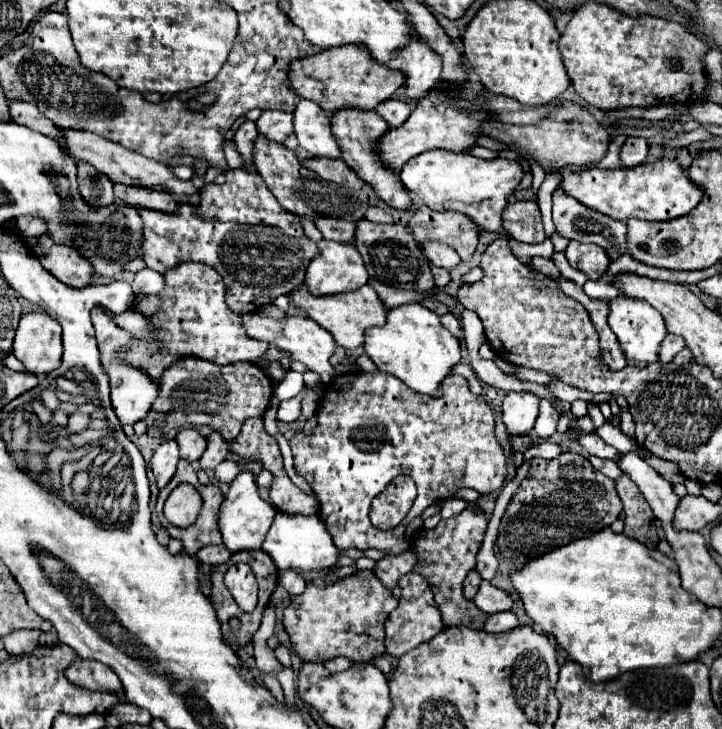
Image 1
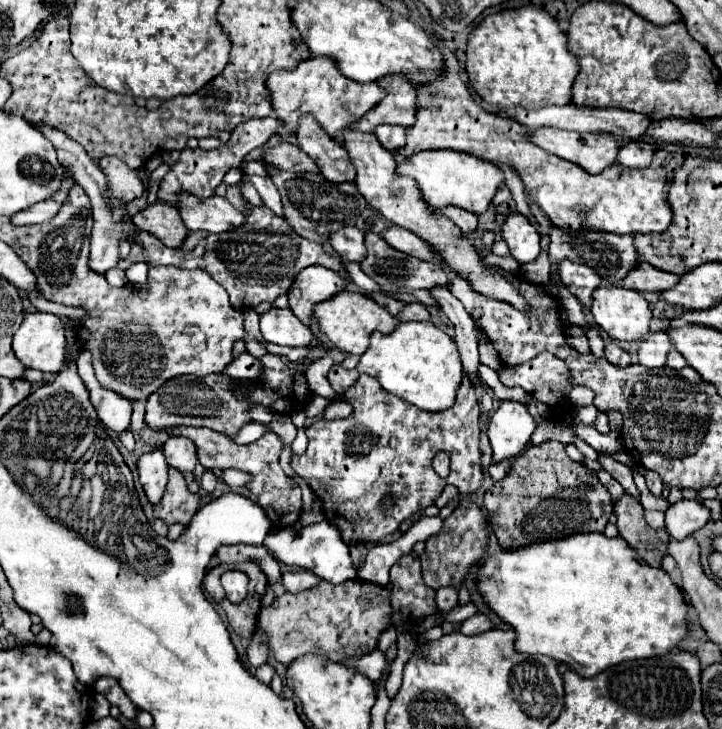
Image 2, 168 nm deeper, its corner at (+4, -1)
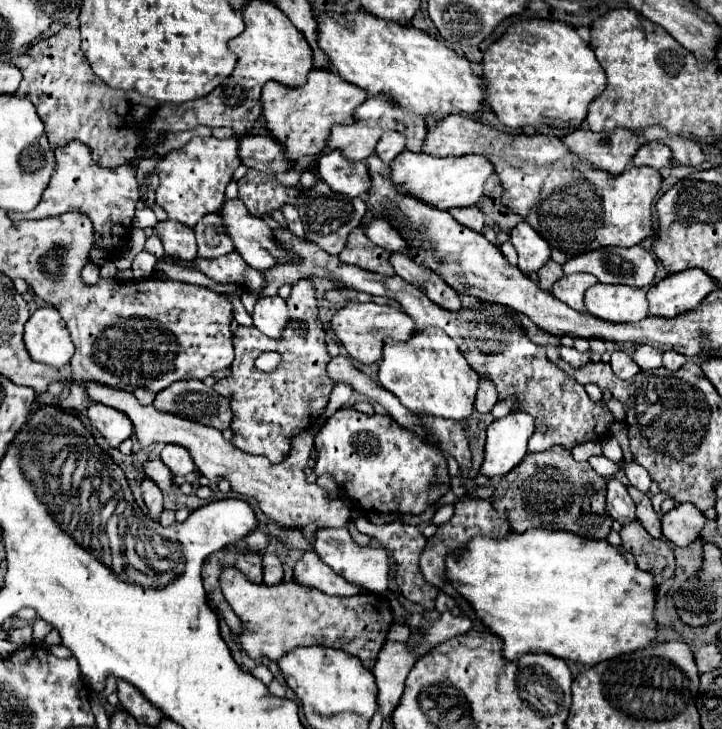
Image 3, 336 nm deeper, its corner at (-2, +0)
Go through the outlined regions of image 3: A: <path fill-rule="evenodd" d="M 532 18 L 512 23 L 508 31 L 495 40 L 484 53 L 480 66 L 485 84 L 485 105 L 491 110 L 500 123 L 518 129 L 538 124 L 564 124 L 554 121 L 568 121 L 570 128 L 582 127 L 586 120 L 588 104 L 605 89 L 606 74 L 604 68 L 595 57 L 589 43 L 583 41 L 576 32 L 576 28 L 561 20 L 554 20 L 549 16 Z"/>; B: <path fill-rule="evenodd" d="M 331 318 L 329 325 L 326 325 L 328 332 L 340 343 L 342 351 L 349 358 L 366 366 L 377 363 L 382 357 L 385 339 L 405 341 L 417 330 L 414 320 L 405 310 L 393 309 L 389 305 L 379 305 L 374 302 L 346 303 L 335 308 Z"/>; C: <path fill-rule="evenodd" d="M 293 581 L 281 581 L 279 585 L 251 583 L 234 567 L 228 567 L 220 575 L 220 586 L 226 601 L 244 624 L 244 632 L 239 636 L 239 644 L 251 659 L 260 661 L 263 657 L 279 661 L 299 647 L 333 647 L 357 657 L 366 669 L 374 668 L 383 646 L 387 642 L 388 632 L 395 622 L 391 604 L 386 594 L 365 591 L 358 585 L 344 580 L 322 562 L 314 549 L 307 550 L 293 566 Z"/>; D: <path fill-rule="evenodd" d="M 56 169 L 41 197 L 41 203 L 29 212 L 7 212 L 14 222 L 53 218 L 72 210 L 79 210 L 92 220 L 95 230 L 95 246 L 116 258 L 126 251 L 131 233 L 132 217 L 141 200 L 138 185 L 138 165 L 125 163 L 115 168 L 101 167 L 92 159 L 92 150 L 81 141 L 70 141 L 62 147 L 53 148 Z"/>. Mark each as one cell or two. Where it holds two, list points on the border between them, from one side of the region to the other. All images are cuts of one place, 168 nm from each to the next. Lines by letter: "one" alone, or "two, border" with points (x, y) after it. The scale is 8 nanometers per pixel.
A: one
B: one
C: two, border (294, 580), (299, 584), (318, 588), (333, 595), (349, 596), (363, 590)
D: one

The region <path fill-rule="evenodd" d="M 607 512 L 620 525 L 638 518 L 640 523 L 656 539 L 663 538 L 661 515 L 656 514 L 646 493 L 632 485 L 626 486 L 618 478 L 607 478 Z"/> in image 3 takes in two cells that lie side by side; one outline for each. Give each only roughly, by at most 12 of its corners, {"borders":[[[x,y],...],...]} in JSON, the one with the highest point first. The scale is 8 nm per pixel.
{"borders":[[[607,478],[608,514],[620,525],[637,518],[627,486]],[[632,485],[627,491],[646,532],[663,538],[661,515],[650,497]]]}

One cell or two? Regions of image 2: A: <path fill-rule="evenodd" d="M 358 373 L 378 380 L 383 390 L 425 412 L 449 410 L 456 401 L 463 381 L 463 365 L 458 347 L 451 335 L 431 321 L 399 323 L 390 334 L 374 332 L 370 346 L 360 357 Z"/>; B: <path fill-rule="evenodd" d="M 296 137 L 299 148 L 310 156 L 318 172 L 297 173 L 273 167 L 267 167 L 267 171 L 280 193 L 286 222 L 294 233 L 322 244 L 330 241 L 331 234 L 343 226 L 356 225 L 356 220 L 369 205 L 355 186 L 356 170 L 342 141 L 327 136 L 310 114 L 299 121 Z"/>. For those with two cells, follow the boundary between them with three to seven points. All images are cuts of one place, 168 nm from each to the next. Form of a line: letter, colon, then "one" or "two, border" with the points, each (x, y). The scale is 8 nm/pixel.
A: one
B: two, border (317, 172), (327, 181), (334, 183), (343, 181), (353, 182)

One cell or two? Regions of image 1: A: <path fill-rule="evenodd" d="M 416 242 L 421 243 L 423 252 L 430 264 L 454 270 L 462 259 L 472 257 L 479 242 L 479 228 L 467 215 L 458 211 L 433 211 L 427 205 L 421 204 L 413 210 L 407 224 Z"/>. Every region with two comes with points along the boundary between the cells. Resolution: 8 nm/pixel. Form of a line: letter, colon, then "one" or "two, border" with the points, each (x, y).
A: two, border (421, 243), (430, 240), (445, 242), (454, 249), (461, 259)

